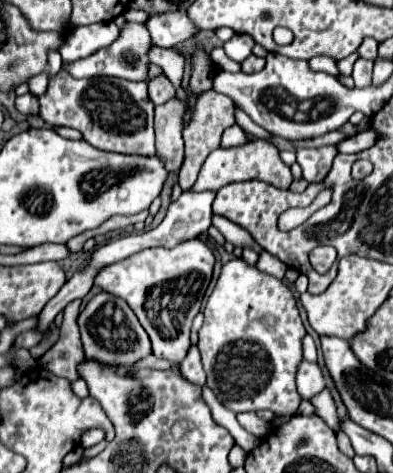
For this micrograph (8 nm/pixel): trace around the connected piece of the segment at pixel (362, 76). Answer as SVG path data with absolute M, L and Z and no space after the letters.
M357 59L355 67L353 67L353 79L357 87L367 87L371 85L371 71L373 71L373 61L369 59Z

